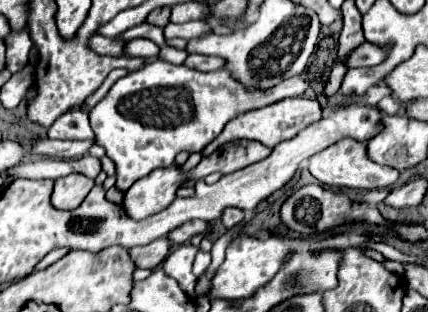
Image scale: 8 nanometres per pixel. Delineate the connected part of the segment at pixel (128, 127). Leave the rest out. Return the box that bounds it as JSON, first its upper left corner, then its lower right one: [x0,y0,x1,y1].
[92,60,308,192]

